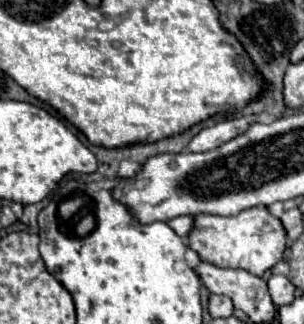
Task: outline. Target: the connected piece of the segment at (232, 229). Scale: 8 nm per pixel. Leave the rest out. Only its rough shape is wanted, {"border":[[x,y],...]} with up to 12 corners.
{"border":[[264,206],[194,216],[188,246],[222,268],[262,276],[286,230]]}

